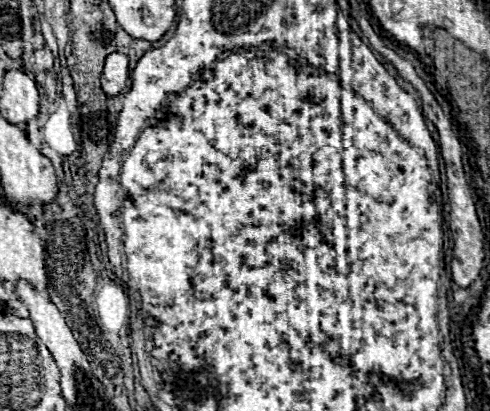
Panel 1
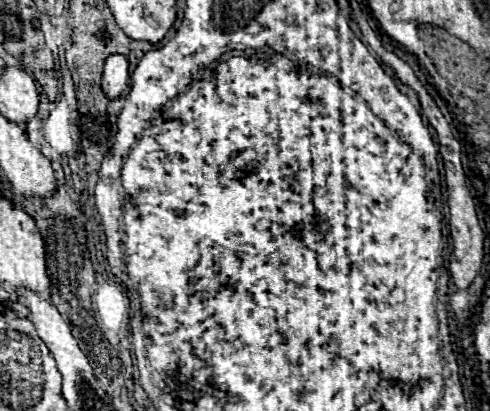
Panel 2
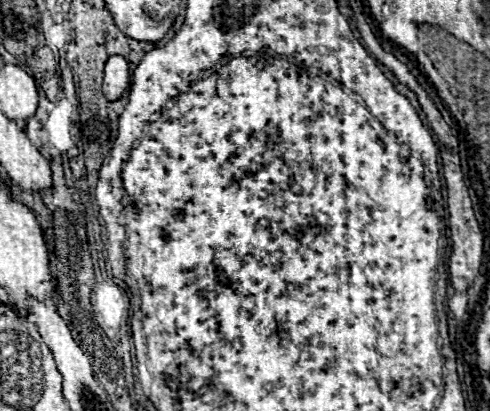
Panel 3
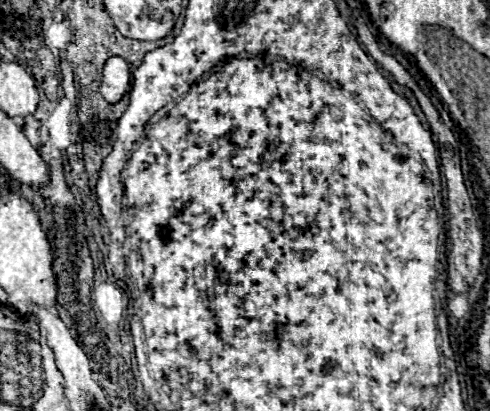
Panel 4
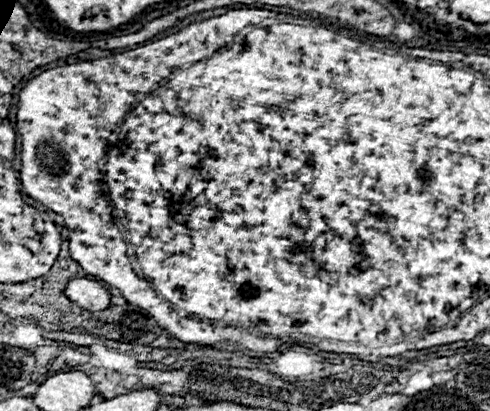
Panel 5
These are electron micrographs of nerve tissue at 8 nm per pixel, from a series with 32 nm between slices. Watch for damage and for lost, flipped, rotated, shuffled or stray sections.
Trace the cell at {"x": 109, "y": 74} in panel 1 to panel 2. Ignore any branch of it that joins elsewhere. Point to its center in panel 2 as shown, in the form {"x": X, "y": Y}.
{"x": 115, "y": 79}

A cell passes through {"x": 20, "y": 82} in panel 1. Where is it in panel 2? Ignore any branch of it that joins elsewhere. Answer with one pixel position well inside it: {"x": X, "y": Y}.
{"x": 17, "y": 95}

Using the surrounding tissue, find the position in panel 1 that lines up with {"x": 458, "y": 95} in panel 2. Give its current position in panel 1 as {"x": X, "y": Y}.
{"x": 458, "y": 95}

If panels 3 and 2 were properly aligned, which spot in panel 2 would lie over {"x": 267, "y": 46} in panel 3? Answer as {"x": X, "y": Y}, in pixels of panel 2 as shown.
{"x": 267, "y": 46}

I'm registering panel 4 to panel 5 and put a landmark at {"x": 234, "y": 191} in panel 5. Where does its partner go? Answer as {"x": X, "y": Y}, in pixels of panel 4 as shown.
{"x": 256, "y": 191}

